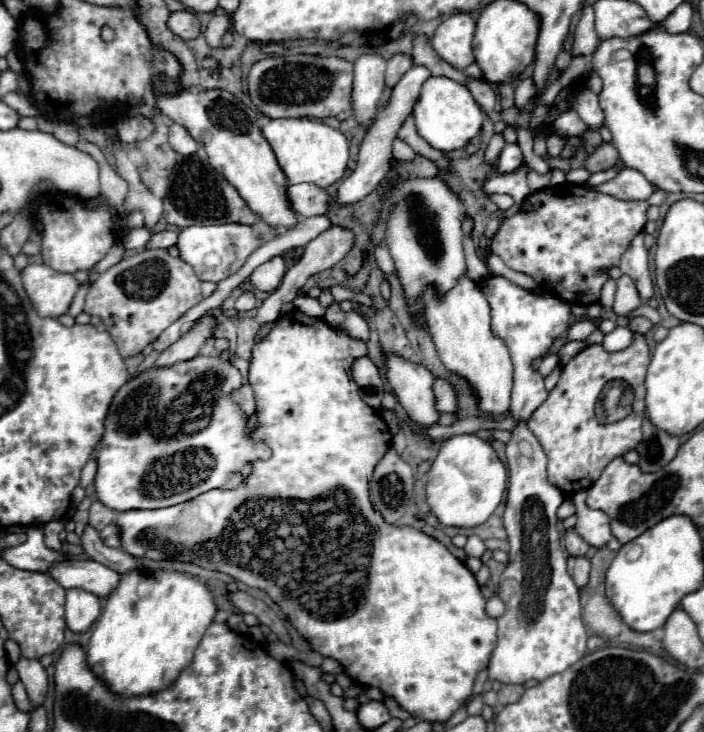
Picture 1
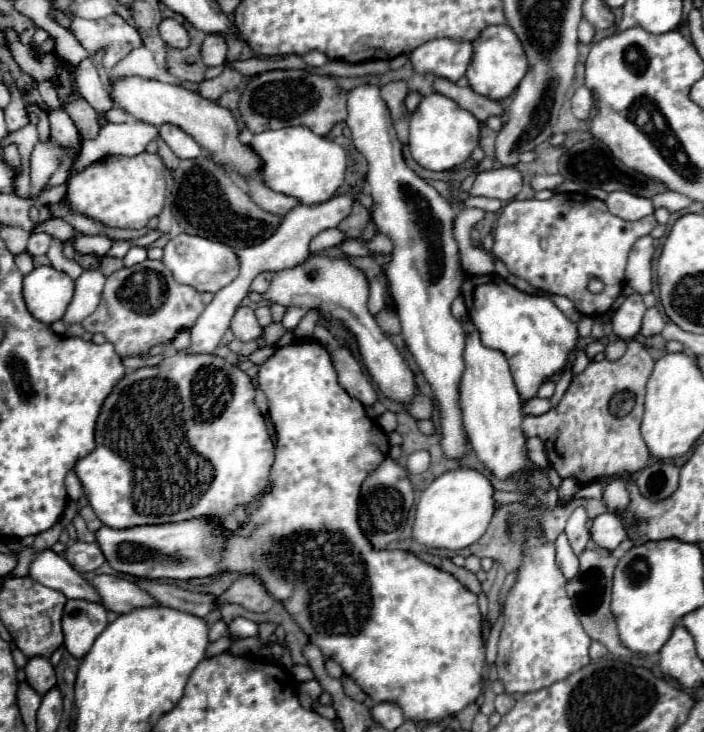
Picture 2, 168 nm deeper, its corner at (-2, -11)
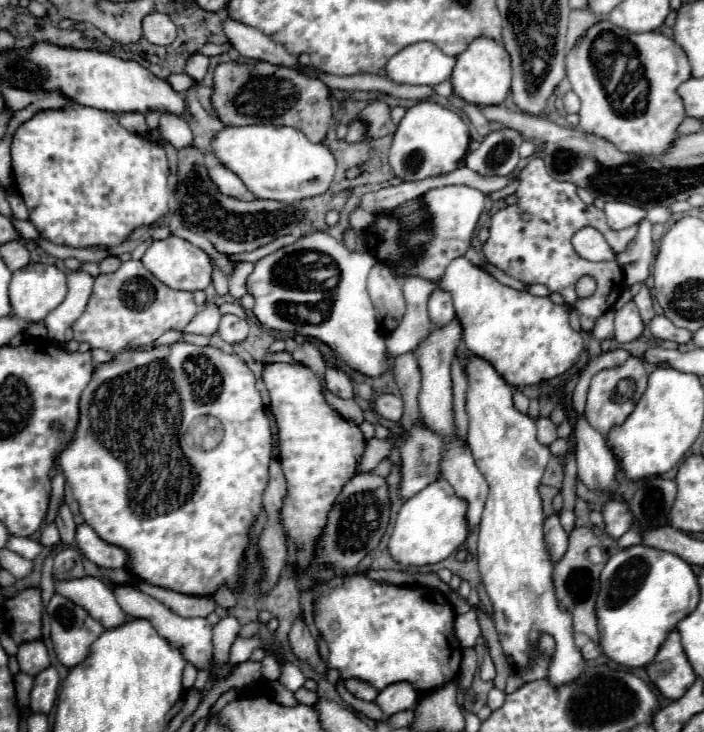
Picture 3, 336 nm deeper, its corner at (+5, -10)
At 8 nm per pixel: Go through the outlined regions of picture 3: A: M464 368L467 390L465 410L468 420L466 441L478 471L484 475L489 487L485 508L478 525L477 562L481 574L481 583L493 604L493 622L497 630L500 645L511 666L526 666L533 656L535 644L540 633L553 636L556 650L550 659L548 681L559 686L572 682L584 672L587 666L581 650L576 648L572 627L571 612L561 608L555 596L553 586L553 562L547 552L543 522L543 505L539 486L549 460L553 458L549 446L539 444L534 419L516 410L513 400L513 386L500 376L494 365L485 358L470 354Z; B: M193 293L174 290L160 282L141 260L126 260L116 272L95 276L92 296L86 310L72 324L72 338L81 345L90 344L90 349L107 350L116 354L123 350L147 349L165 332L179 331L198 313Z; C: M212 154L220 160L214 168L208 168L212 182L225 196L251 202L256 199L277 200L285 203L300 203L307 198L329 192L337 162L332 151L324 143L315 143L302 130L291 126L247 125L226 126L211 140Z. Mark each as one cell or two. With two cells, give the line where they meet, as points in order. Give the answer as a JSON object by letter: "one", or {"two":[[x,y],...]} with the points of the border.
{"A":"one","B":"one","C":{"two":[[220,163],[231,169],[256,198]]}}

